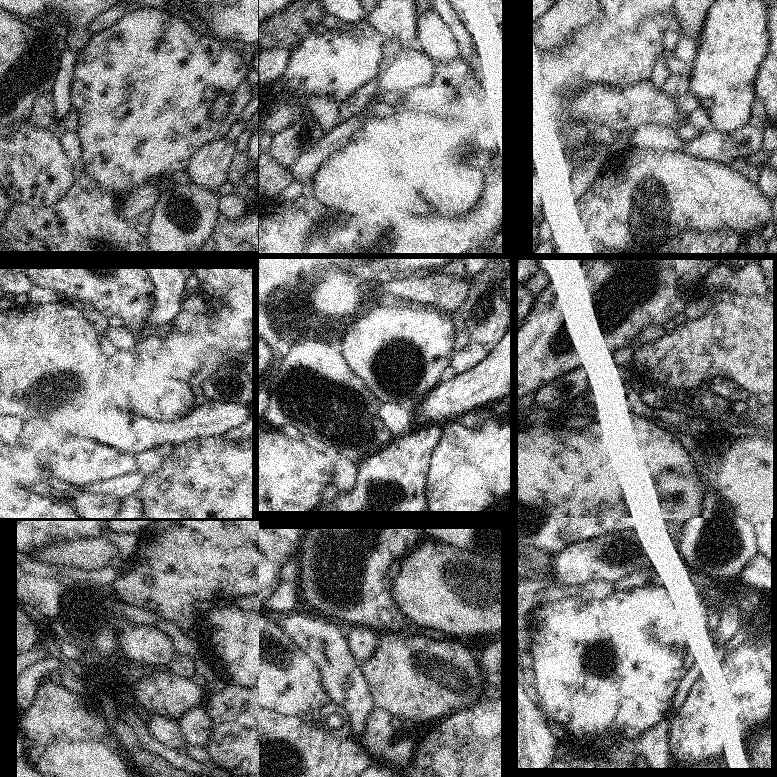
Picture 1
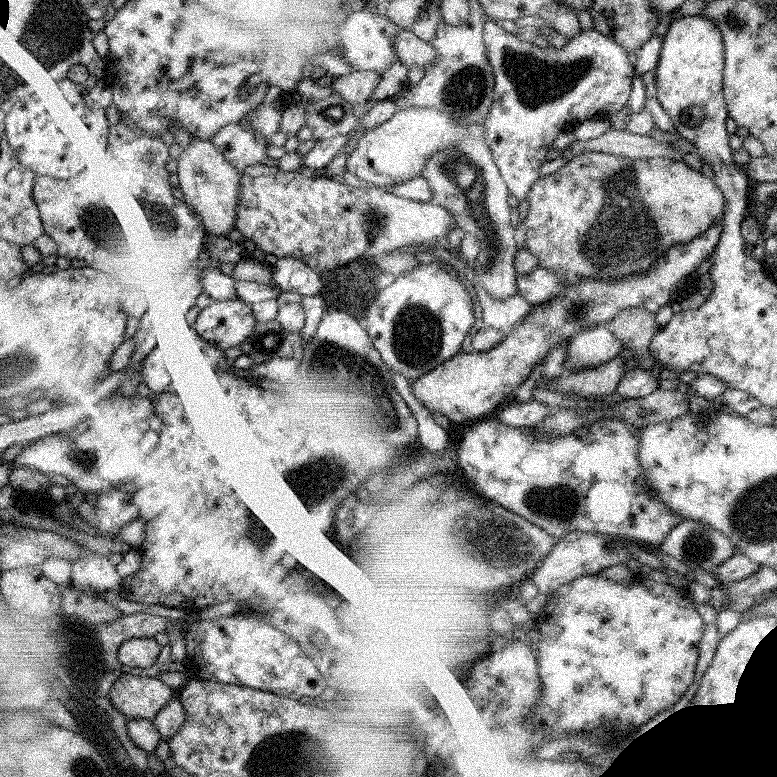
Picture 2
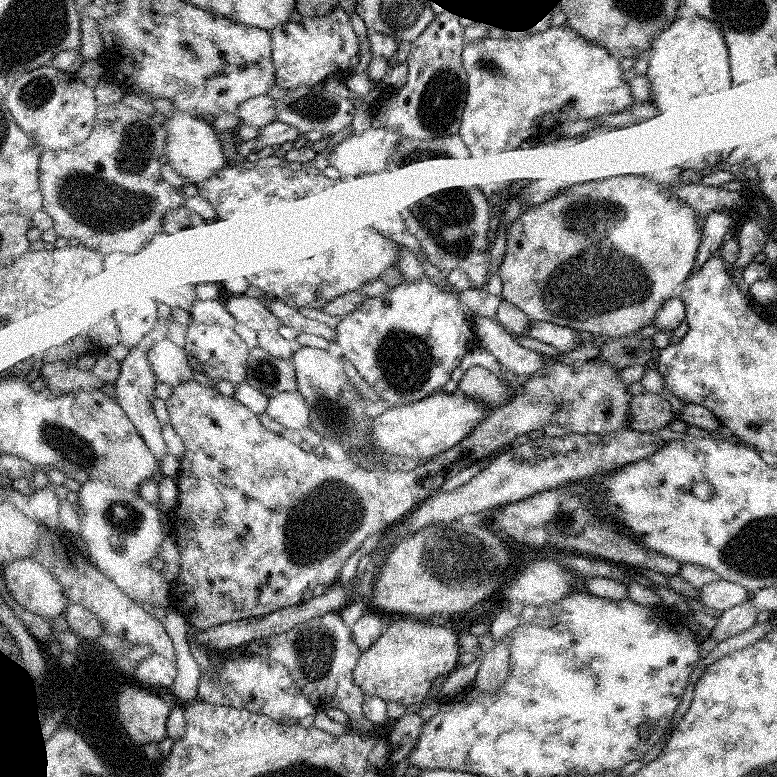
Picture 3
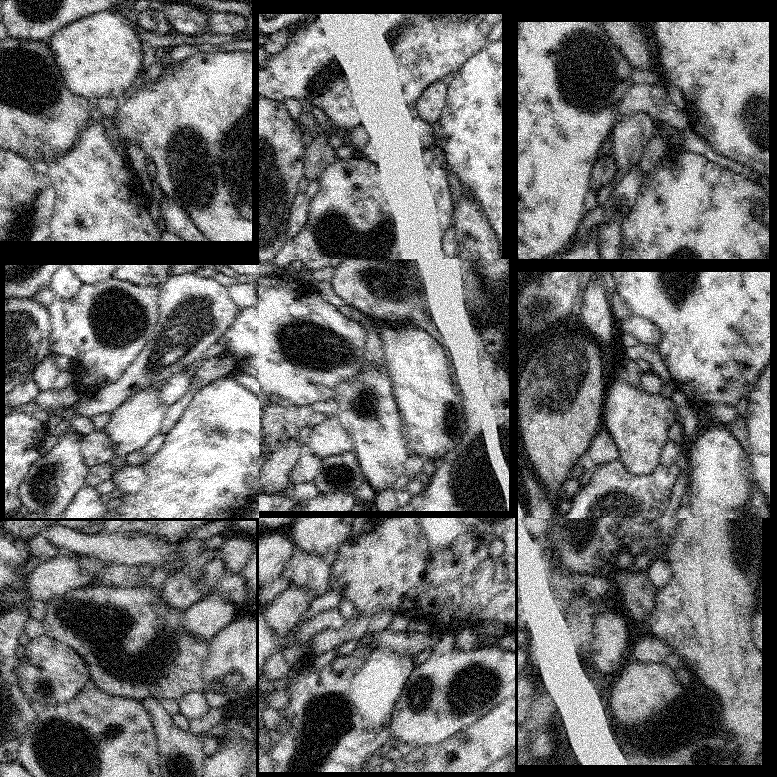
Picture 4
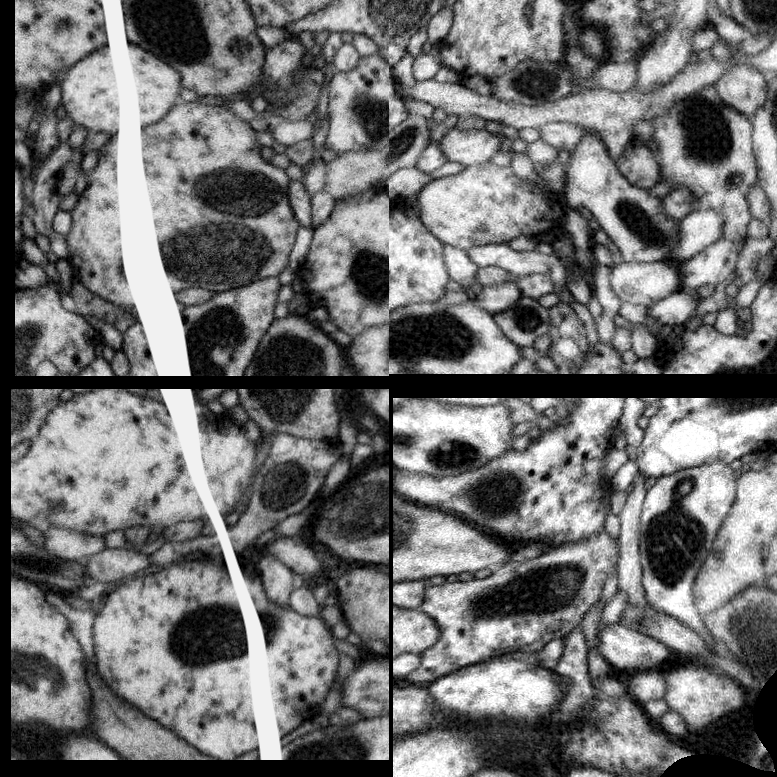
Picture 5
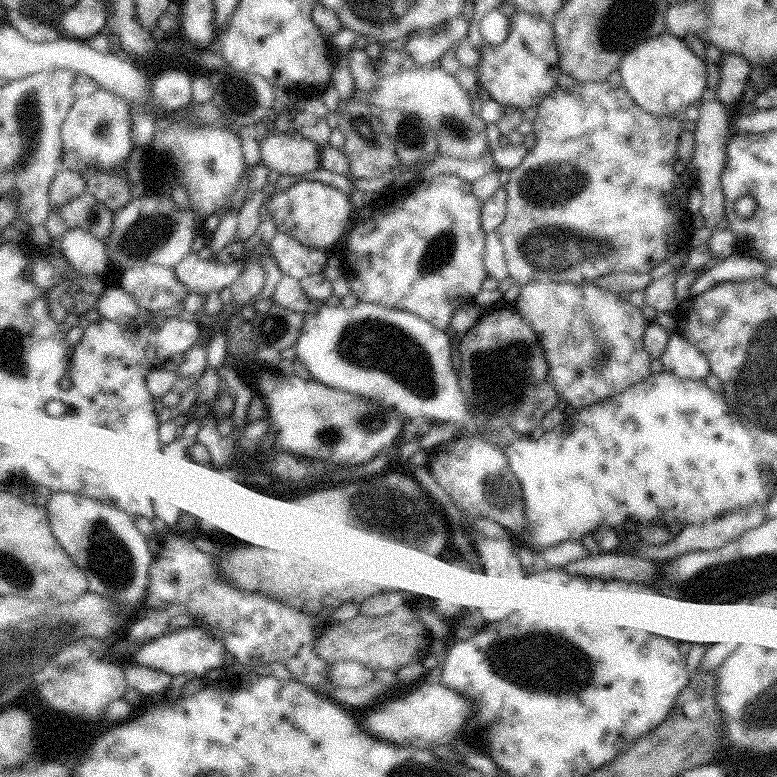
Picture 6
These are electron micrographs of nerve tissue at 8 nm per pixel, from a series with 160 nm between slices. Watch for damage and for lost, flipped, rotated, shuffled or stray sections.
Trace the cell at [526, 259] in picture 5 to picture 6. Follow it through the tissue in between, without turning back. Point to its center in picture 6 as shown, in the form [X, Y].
[202, 278]

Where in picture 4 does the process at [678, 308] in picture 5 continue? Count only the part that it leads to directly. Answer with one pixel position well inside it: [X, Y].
[290, 608]

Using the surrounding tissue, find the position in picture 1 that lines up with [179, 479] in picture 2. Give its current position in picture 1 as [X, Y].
[178, 488]

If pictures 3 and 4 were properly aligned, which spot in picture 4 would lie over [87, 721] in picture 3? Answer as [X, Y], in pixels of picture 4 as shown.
[648, 739]

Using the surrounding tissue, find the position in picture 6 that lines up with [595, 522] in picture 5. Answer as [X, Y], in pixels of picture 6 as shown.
[193, 549]

